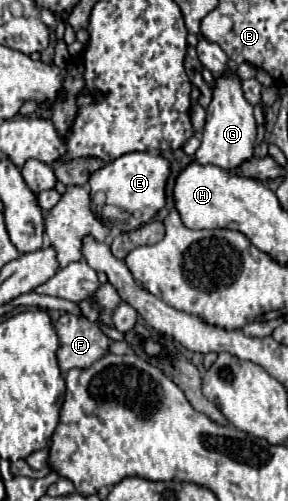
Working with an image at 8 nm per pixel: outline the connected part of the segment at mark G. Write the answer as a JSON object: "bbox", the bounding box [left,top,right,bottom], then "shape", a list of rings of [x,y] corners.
{"bbox":[194,76,256,170],"shape":[[[238,76],[218,78],[214,98],[208,106],[206,126],[202,132],[202,146],[194,154],[196,162],[234,170],[254,156],[254,142],[256,142],[256,122],[252,114],[252,104],[248,104],[242,94],[240,78]]]}

